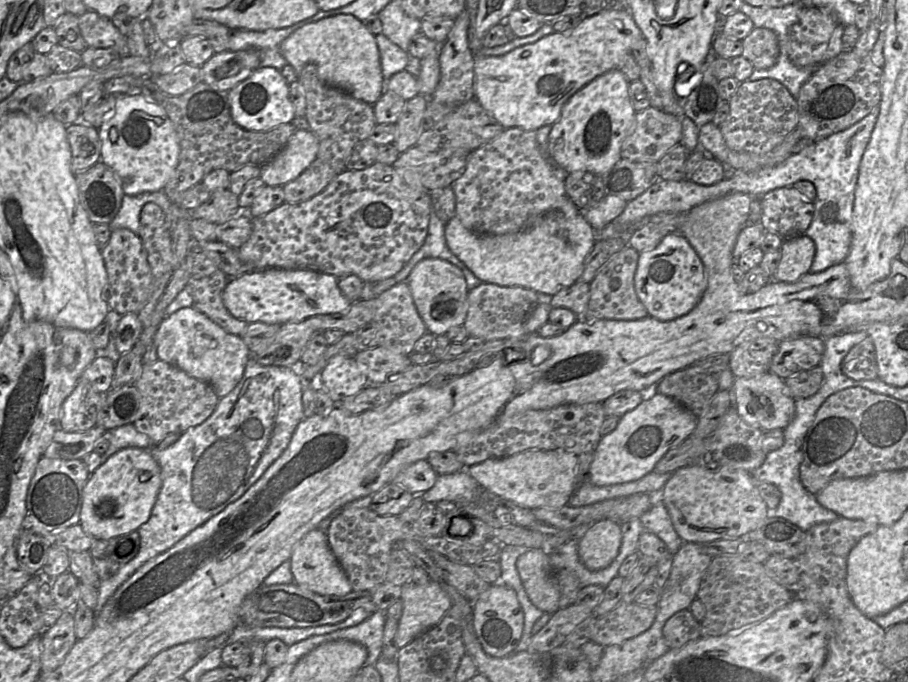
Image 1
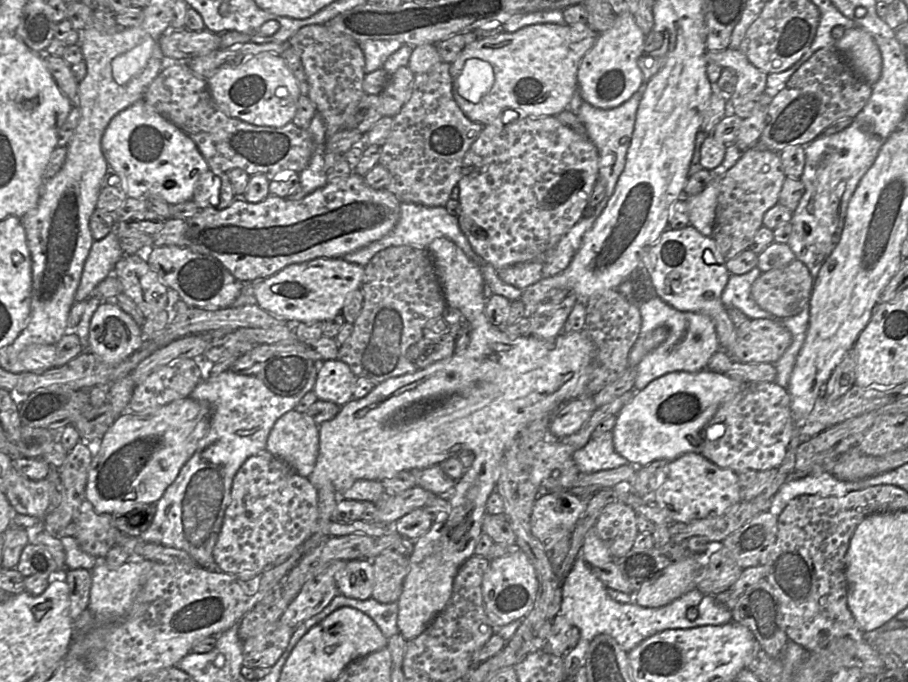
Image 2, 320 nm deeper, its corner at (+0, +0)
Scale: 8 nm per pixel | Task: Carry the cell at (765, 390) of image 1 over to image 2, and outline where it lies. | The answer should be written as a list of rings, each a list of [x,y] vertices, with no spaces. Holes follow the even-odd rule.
[[[688,225],[682,229],[667,228],[652,247],[643,254],[641,268],[650,278],[655,295],[679,311],[690,311],[708,315],[716,329],[720,349],[727,353],[736,341],[735,327],[721,301],[730,273],[717,244],[712,236],[702,235],[695,227]],[[709,249],[715,259],[711,265],[703,261],[703,254]]]

